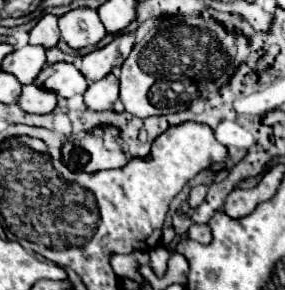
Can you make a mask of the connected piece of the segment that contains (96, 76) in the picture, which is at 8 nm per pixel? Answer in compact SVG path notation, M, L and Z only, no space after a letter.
M135 32L119 34L119 36L115 36L113 42L109 42L101 50L93 50L93 52L85 54L79 70L83 72L83 76L89 82L101 80L115 68L121 68L123 60L129 56L133 46L135 46Z

